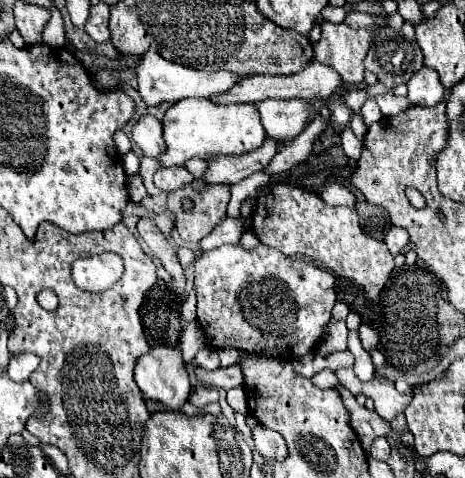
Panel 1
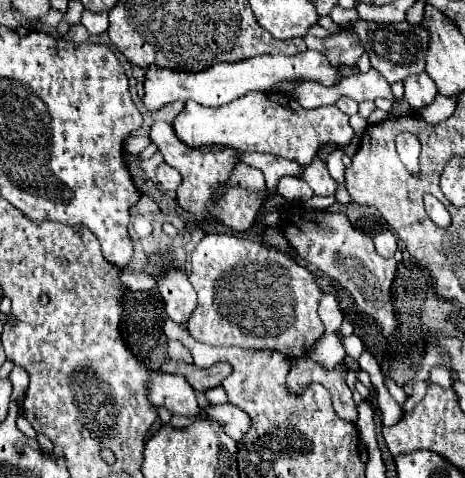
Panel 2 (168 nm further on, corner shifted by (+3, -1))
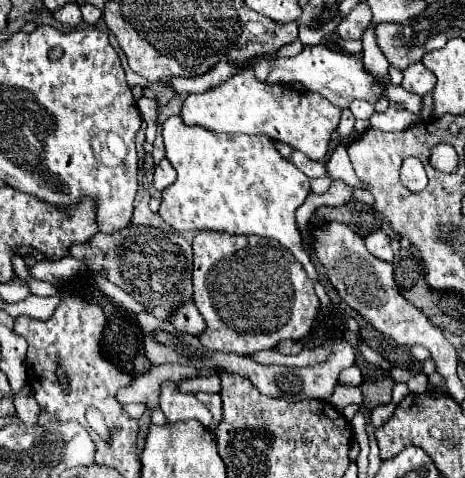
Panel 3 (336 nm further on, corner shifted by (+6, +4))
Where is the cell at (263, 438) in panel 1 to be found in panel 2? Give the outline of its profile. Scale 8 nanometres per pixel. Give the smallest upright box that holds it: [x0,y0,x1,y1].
[206,404,250,444]

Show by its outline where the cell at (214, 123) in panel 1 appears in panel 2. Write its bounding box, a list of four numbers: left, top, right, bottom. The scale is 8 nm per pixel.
[172,92,354,166]

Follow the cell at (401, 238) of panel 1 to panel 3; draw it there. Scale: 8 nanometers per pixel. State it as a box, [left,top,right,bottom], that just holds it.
[365,231,393,261]

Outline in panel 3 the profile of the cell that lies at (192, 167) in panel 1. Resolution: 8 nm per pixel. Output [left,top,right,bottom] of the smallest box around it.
[159,115,317,281]

